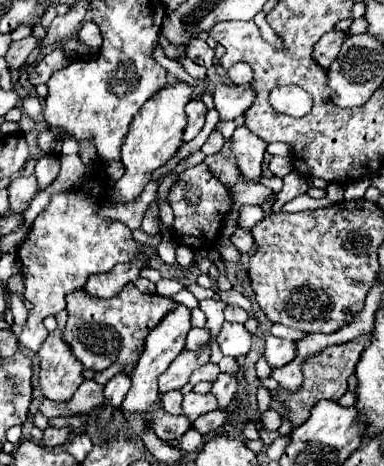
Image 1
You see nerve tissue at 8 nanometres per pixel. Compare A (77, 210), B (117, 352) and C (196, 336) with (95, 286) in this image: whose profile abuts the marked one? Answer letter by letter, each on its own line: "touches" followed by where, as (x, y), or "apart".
A: touches (112, 268)
B: touches (104, 298)
C: apart

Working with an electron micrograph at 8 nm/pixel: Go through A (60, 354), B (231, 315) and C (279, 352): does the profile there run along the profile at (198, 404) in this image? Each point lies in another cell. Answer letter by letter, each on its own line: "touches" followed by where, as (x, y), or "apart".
A: apart
B: apart
C: apart

